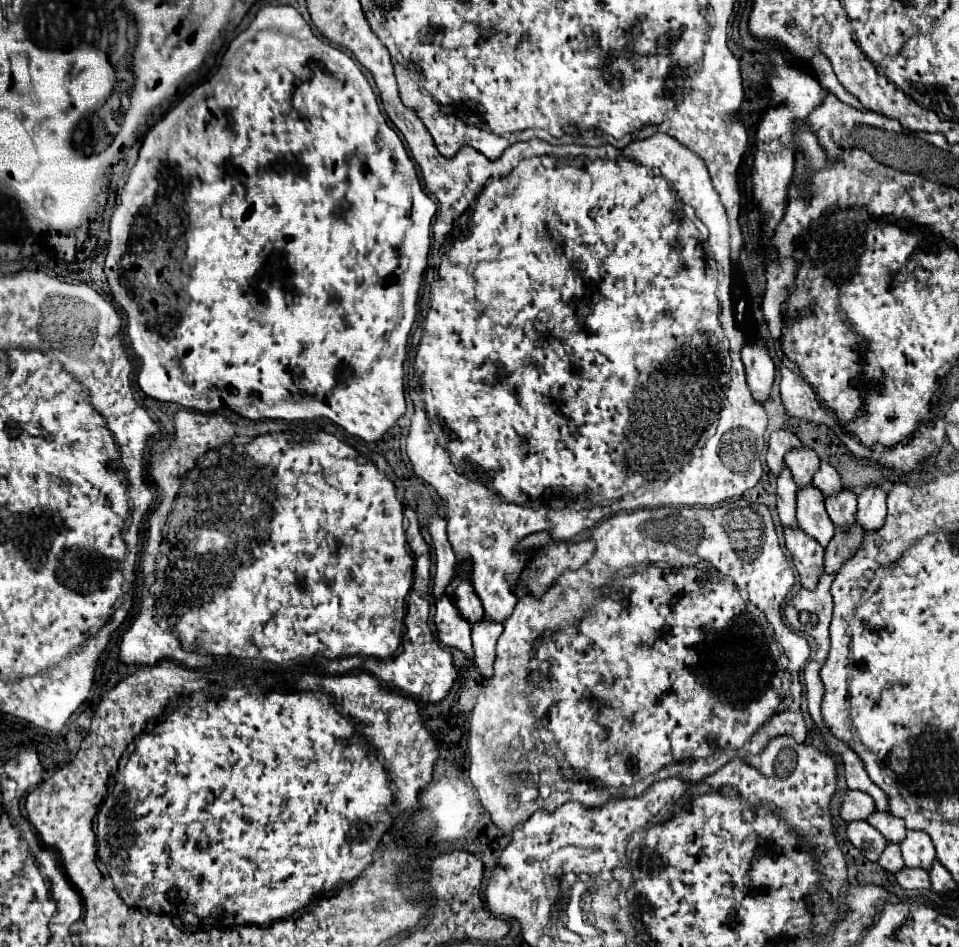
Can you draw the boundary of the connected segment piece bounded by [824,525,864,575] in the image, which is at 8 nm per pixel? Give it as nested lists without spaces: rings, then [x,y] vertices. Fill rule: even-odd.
[[[852,525],[846,533],[836,533],[834,539],[830,541],[830,545],[826,547],[826,573],[828,575],[836,575],[840,571],[840,567],[846,563],[846,559],[854,557],[854,553],[860,549],[862,545],[862,527],[860,525]]]

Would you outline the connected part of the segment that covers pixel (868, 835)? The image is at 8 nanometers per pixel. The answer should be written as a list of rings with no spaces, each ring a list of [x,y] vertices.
[[[852,821],[848,823],[848,839],[852,841],[854,847],[858,847],[862,851],[862,855],[868,861],[878,861],[884,847],[886,847],[886,839],[866,821]]]

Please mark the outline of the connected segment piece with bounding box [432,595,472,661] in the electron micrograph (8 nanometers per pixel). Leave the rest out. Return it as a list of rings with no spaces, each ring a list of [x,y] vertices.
[[[440,597],[436,601],[436,615],[434,615],[434,625],[438,631],[440,643],[446,647],[456,647],[464,653],[464,657],[470,661],[472,659],[472,641],[470,641],[470,625],[458,617],[458,611],[454,609],[454,603],[448,597]]]

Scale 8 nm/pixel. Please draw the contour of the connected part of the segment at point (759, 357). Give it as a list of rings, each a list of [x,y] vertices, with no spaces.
[[[750,341],[742,349],[742,363],[746,373],[746,383],[754,393],[758,403],[764,403],[770,397],[774,383],[774,363],[768,355],[768,349],[760,341]]]

